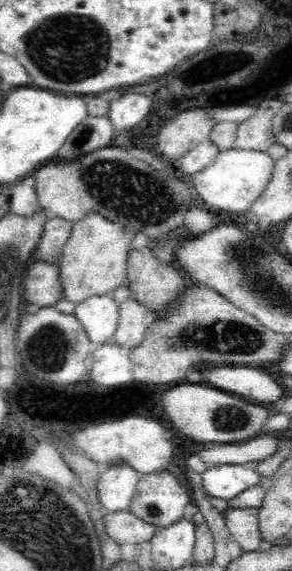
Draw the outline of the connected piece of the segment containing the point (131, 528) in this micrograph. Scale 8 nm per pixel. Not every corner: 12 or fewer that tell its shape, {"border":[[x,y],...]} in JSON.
{"border":[[130,511],[105,513],[107,535],[117,544],[139,544],[156,533]]}

